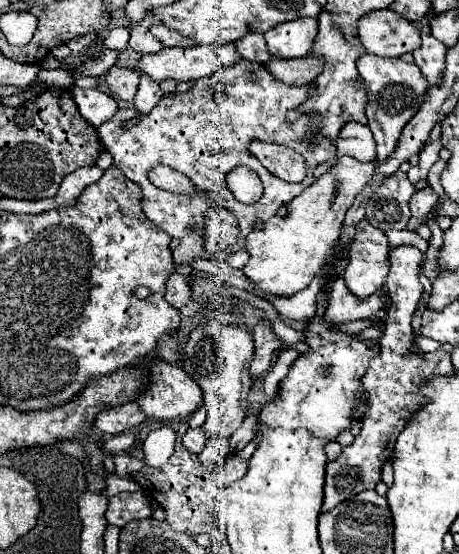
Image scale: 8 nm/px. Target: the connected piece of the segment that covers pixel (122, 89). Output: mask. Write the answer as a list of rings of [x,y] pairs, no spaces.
[[[113,66],[103,76],[115,96],[119,96],[121,100],[133,100],[139,84],[139,72],[133,72],[131,68],[123,66]]]

